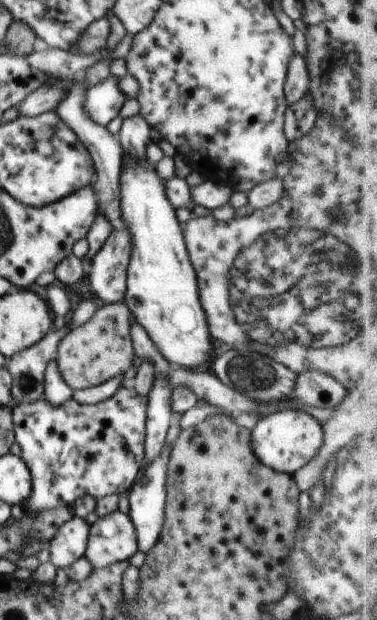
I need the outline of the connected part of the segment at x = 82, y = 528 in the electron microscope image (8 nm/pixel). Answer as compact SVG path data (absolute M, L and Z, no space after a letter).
M73 516L73 519L58 527L48 547L51 563L61 569L83 557L87 549L89 530L89 523L78 516Z

